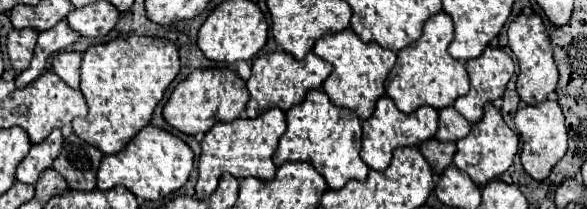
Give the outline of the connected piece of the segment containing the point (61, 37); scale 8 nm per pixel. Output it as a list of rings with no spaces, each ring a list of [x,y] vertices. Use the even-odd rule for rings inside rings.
[[[62,20],[58,22],[52,30],[40,32],[38,36],[38,44],[34,50],[34,58],[32,64],[28,66],[28,70],[24,70],[18,78],[16,78],[16,86],[24,88],[28,86],[32,80],[36,80],[38,76],[42,76],[44,66],[48,62],[48,58],[52,58],[54,54],[66,50],[70,44],[74,44],[80,38],[80,34],[76,34],[72,28],[68,28],[68,24]]]

